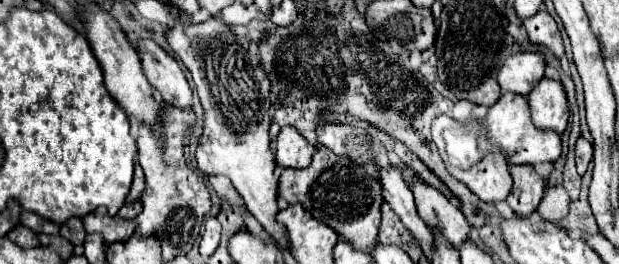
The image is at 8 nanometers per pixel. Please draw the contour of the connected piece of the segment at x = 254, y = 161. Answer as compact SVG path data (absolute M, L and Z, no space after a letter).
M218 18L202 24L178 22L166 34L172 50L182 58L196 84L204 108L204 134L196 150L198 168L204 176L228 176L232 186L244 198L250 214L264 226L264 230L286 248L284 228L276 222L276 194L278 182L274 178L274 156L270 152L270 84L260 64L250 62L250 40L234 30L222 26Z

